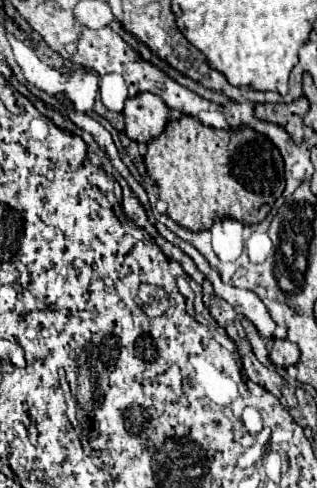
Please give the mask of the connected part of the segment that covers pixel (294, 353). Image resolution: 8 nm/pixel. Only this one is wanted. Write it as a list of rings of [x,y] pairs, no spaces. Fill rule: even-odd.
[[[275,340],[273,348],[271,348],[271,362],[275,366],[293,366],[299,360],[299,346],[289,342],[289,340]]]

